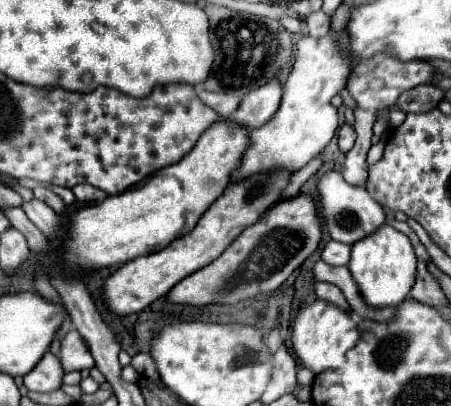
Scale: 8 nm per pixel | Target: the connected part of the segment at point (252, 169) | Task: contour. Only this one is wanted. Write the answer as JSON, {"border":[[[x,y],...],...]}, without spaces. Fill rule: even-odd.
{"border":[[[329,33],[323,39],[311,39],[309,35],[299,37],[297,57],[283,87],[283,99],[279,111],[263,127],[249,133],[251,145],[243,153],[239,167],[231,173],[231,183],[245,181],[259,173],[271,171],[289,171],[295,173],[305,167],[313,157],[317,157],[327,143],[331,141],[337,125],[338,110],[331,107],[333,95],[345,87],[345,81],[351,73],[349,53],[343,53],[335,45],[335,35]]]}

